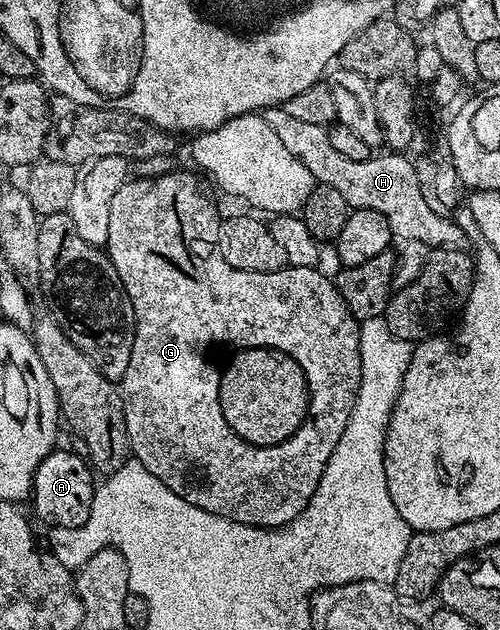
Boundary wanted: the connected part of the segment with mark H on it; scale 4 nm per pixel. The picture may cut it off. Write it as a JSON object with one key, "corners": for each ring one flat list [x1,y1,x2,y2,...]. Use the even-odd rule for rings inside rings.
{"corners":[[272,106,265,109,262,116,268,126,278,135,282,145,303,163,308,176,313,177,317,185,334,187,334,191,339,191,342,194,342,199,346,199,349,210,369,209,370,211,378,211,378,215,382,215,386,219,393,238,399,239,401,242,417,241,418,243,426,243,429,247,439,247,441,249,454,249,465,244,464,232,456,226,455,220,452,217,434,215,434,211,427,205,426,199,422,199,422,187,418,187,415,164,411,160,407,161,403,152,384,151,381,157,369,155,369,157,361,161,346,159,346,155,340,154,331,146,328,129,325,126,303,122,302,119,287,114,283,106]]}

